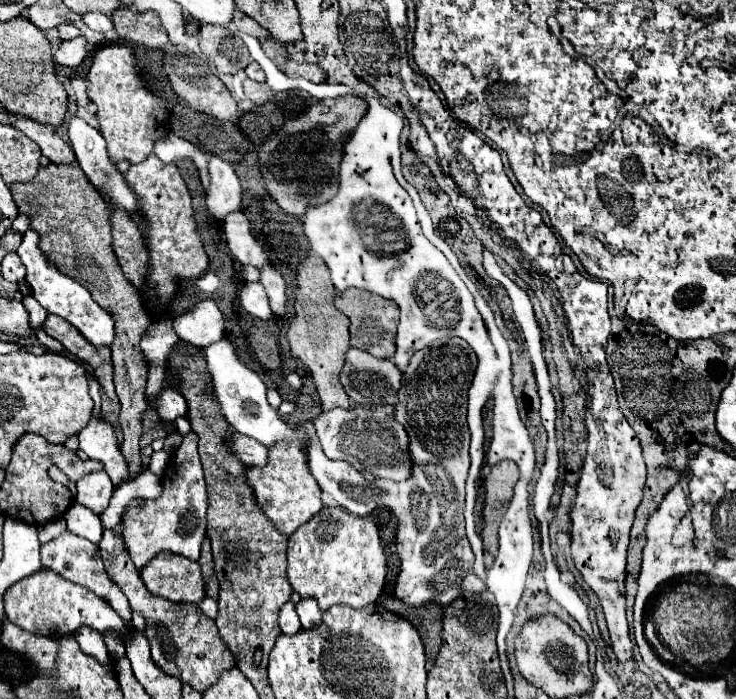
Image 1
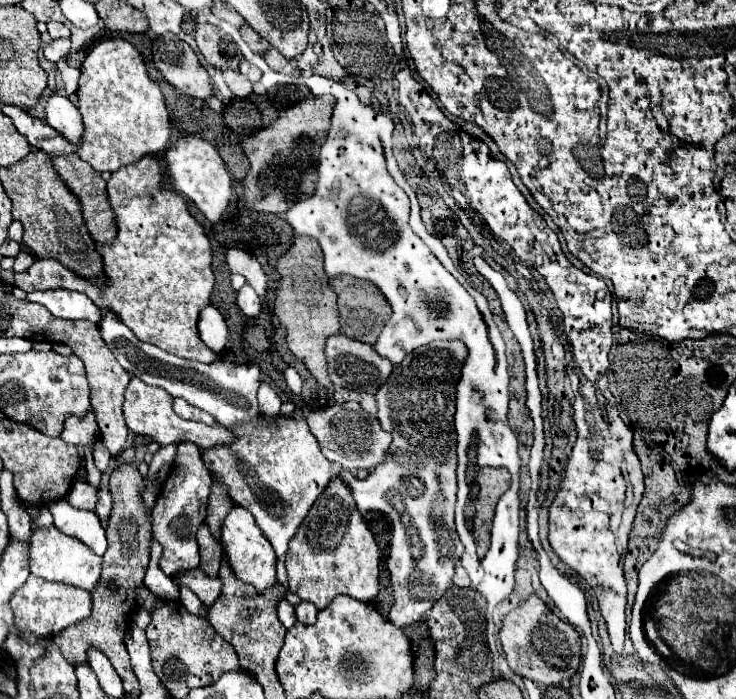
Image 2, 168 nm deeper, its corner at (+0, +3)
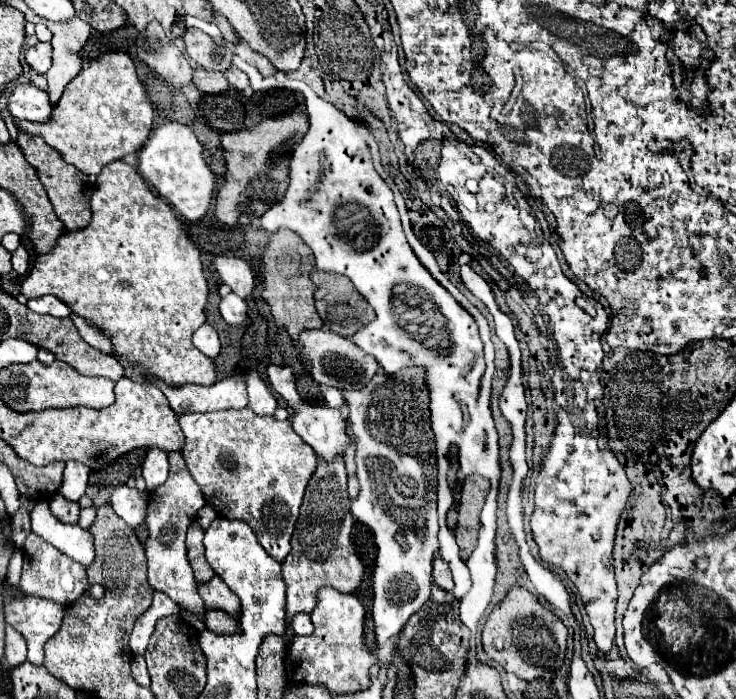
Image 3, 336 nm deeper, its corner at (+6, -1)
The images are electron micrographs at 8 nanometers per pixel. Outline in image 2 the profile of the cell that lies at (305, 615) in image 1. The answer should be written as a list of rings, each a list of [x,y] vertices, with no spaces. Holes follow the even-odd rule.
[[[300,602],[296,606],[296,618],[298,618],[298,622],[302,622],[302,624],[314,624],[316,616],[318,616],[318,610],[310,602]]]

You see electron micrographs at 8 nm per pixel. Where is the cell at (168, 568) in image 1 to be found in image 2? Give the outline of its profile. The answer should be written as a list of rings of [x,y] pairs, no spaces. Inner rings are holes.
[[[192,568],[192,572],[184,572],[184,576],[176,576],[174,580],[178,586],[188,586],[206,606],[214,604],[214,600],[220,596],[222,584],[218,578],[208,578],[200,568]]]

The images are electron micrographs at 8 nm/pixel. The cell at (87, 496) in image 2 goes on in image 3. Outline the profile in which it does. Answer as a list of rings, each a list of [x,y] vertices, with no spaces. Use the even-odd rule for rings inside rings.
[[[56,494],[50,500],[50,512],[62,520],[64,524],[76,524],[78,522],[78,514],[80,514],[80,506],[78,502],[70,502],[66,498],[62,498],[60,494]]]

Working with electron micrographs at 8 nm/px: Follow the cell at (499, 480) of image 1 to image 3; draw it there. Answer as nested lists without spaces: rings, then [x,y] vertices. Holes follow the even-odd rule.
[[[472,474],[462,484],[462,496],[458,502],[458,524],[456,524],[456,540],[460,546],[460,556],[466,560],[470,552],[476,548],[480,510],[490,490],[490,482],[478,474]]]

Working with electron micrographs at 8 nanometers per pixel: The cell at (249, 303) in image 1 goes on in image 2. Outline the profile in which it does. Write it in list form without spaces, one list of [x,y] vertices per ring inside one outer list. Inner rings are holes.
[[[246,284],[246,286],[242,286],[242,288],[238,290],[238,306],[240,306],[240,310],[242,310],[248,318],[254,318],[254,316],[260,314],[262,304],[260,304],[260,298],[256,296],[256,292],[254,292],[252,286]]]

